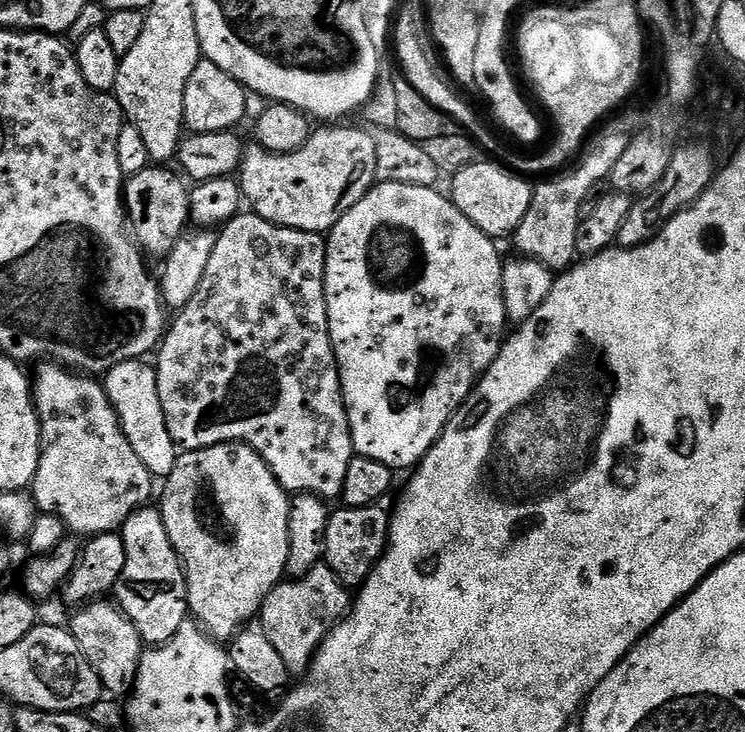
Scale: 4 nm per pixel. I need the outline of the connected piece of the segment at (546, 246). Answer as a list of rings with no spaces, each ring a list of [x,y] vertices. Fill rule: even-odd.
[[[573,167],[565,180],[548,178],[545,184],[536,184],[530,210],[526,210],[526,218],[516,227],[514,241],[521,257],[542,262],[553,274],[568,271],[577,259],[576,243],[578,242],[578,226],[580,225],[579,206],[584,196],[593,195],[597,191],[594,185],[588,184],[588,172],[580,172]]]

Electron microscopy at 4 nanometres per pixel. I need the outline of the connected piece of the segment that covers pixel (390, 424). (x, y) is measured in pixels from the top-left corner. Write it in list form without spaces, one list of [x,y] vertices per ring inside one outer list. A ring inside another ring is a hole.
[[[402,182],[389,184],[377,183],[359,200],[354,207],[346,210],[342,218],[327,233],[326,243],[326,274],[324,289],[326,290],[326,306],[330,322],[330,338],[334,346],[334,354],[340,371],[344,405],[348,411],[350,434],[352,435],[352,450],[357,456],[365,456],[374,462],[382,462],[387,468],[415,469],[420,459],[434,446],[434,442],[444,432],[444,427],[461,406],[465,398],[472,393],[476,383],[494,358],[498,358],[500,345],[506,339],[504,324],[506,313],[502,298],[502,255],[496,249],[497,241],[493,237],[482,234],[458,206],[447,195],[438,192],[435,187],[426,185],[404,185]]]

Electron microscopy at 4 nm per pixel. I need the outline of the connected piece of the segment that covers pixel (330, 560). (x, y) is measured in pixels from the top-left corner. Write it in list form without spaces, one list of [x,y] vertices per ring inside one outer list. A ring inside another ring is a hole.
[[[387,503],[358,506],[357,508],[337,507],[328,518],[326,538],[324,539],[323,563],[334,570],[337,578],[349,590],[359,589],[365,578],[376,569],[376,563],[388,548],[388,528],[392,524],[390,508]]]

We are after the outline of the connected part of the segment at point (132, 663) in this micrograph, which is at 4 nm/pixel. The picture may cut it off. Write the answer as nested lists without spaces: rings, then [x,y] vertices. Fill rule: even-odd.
[[[97,598],[77,607],[75,612],[76,617],[73,618],[72,624],[70,623],[70,631],[74,642],[78,642],[79,648],[82,649],[82,654],[86,654],[86,662],[94,666],[94,674],[98,674],[109,697],[127,697],[135,685],[140,659],[146,651],[138,626],[134,626],[130,618],[126,618],[119,604],[108,598]]]

